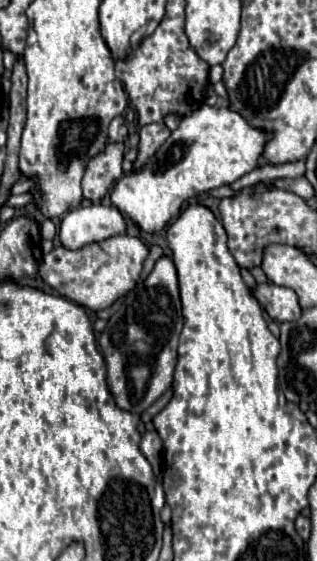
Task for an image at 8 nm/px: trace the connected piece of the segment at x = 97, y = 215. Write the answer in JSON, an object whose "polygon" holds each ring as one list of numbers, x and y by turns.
{"polygon":[[82,205,66,213,60,223,58,241,62,247,76,251,90,243,126,233,126,221,110,205]]}

